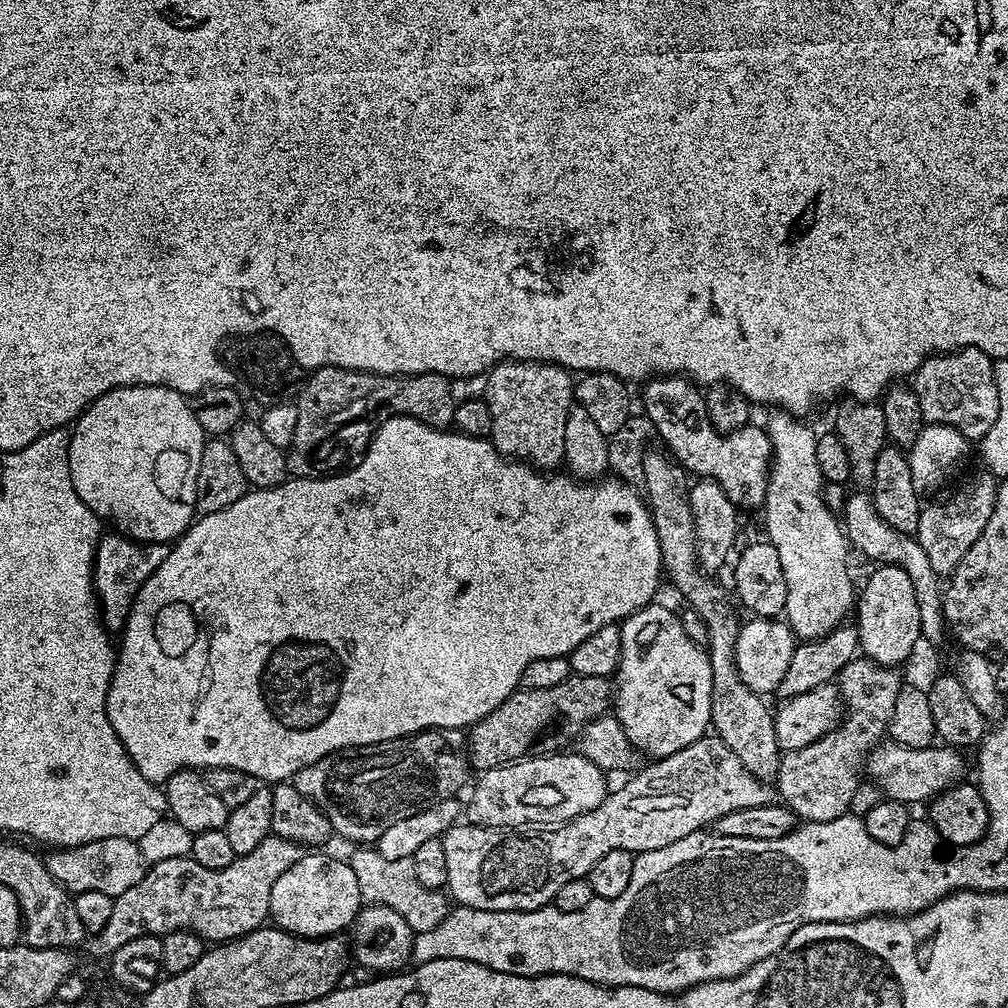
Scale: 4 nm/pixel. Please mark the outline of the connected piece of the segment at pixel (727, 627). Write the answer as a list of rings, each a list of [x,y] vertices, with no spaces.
[[[645,451],[642,455],[642,485],[644,484],[642,492],[646,497],[648,510],[652,513],[654,530],[658,534],[660,562],[663,571],[666,573],[667,579],[668,576],[672,579],[673,586],[684,595],[684,600],[688,603],[687,607],[691,611],[698,613],[702,618],[702,622],[706,622],[706,634],[708,635],[706,651],[712,667],[711,727],[714,729],[715,735],[719,736],[722,742],[726,742],[729,750],[734,754],[738,754],[738,762],[742,762],[742,766],[746,766],[746,770],[750,770],[750,774],[754,774],[758,779],[765,782],[771,781],[780,765],[782,753],[774,730],[773,709],[771,707],[768,709],[764,705],[765,697],[761,693],[750,690],[750,686],[746,686],[746,682],[742,682],[742,678],[736,669],[736,643],[738,642],[738,634],[742,623],[741,617],[736,617],[736,612],[732,609],[732,604],[728,601],[727,594],[712,581],[715,579],[700,567],[696,557],[694,514],[690,510],[690,502],[688,501],[689,473],[685,472],[682,465],[673,460],[667,451],[652,451]]]

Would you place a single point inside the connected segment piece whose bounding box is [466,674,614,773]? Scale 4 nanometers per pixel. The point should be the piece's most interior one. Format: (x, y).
(531, 722)

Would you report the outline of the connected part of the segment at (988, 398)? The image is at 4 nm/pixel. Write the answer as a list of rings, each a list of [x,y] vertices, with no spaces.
[[[960,348],[956,352],[941,352],[939,356],[931,356],[928,360],[920,363],[920,368],[911,377],[910,386],[916,392],[918,406],[922,406],[922,421],[928,424],[941,424],[953,427],[960,431],[969,442],[979,442],[994,426],[998,418],[998,386],[994,378],[996,365],[993,357],[987,356],[977,348]]]

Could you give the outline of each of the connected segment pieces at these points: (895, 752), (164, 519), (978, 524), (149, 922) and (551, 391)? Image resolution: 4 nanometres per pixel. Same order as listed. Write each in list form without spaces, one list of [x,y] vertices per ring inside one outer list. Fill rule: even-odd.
[[[881,742],[867,753],[866,772],[880,785],[887,799],[897,800],[909,806],[920,803],[923,805],[965,779],[964,760],[960,756],[963,755],[951,746],[911,748],[901,744]]]
[[[131,384],[128,388],[112,388],[106,394],[98,397],[93,404],[85,408],[76,417],[70,428],[70,450],[68,451],[68,465],[70,466],[70,482],[74,482],[74,490],[82,502],[94,515],[99,516],[101,521],[113,524],[119,535],[127,536],[130,540],[139,540],[142,544],[167,544],[183,536],[194,517],[196,510],[196,483],[198,482],[198,466],[202,458],[204,441],[206,437],[202,426],[198,426],[198,418],[194,418],[194,410],[191,403],[181,394],[162,386],[146,386],[145,384]]]
[[[980,470],[977,476],[972,476],[953,496],[940,500],[937,504],[925,503],[920,509],[918,526],[914,537],[930,558],[930,566],[940,578],[951,577],[952,572],[966,558],[966,550],[978,542],[978,534],[990,522],[990,514],[994,514],[996,505],[997,477],[987,470]]]
[[[269,834],[261,844],[254,846],[250,854],[237,856],[234,862],[230,862],[230,866],[222,870],[206,870],[206,866],[198,866],[198,862],[194,862],[191,855],[168,858],[151,865],[143,878],[130,886],[130,890],[113,899],[110,919],[102,930],[98,930],[87,941],[86,949],[88,948],[92,956],[111,958],[121,946],[126,946],[126,942],[134,942],[134,938],[164,937],[172,931],[192,932],[204,942],[239,940],[241,936],[253,932],[269,919],[270,890],[274,890],[274,882],[278,882],[278,878],[282,878],[282,874],[286,874],[286,870],[290,870],[290,866],[294,866],[294,862],[301,860],[305,854],[303,844],[295,844],[281,836]]]
[[[506,360],[496,365],[487,373],[488,381],[482,399],[488,404],[490,418],[492,419],[492,433],[490,439],[492,445],[502,456],[507,456],[513,460],[518,460],[532,465],[537,470],[556,470],[564,464],[564,451],[566,450],[566,418],[574,406],[574,376],[567,368],[560,367],[559,364],[541,364],[534,360]]]

